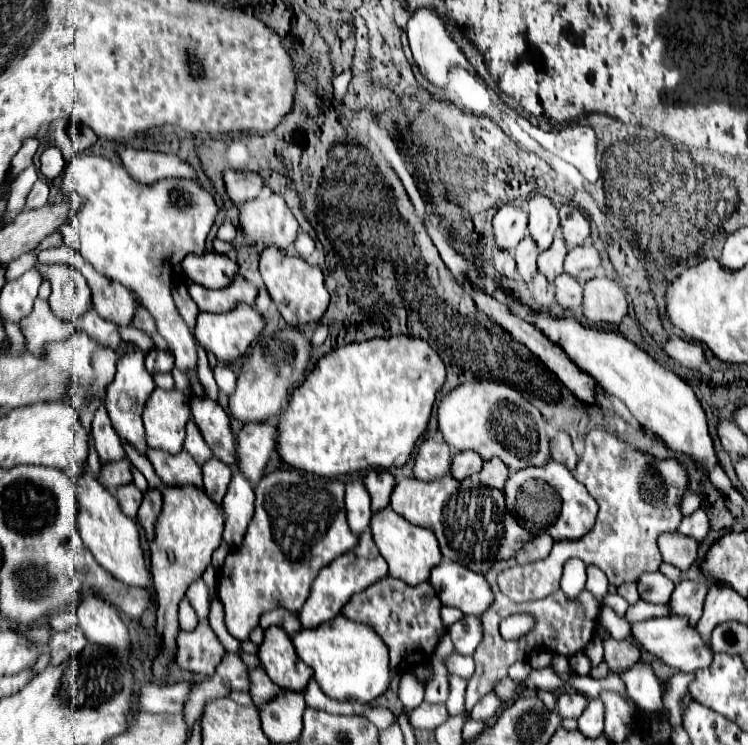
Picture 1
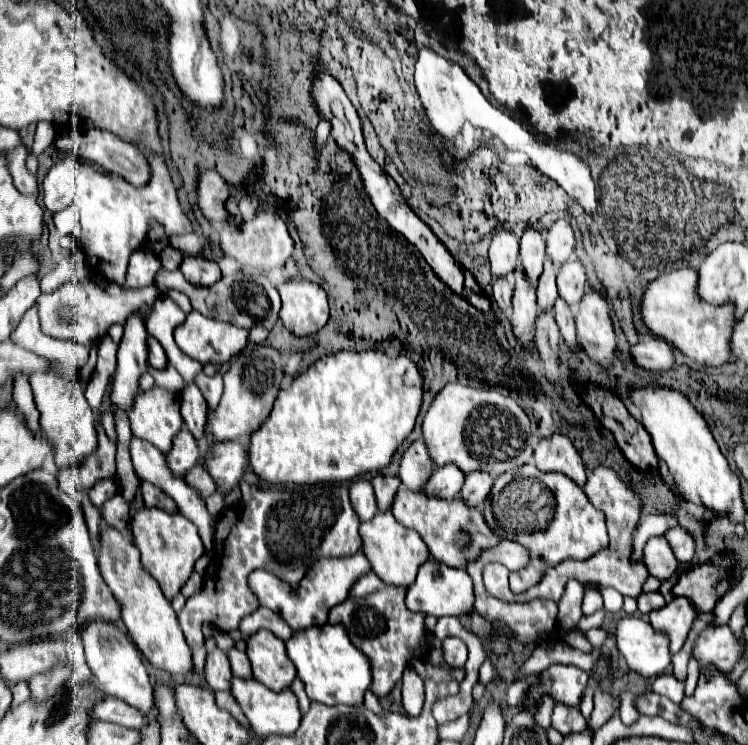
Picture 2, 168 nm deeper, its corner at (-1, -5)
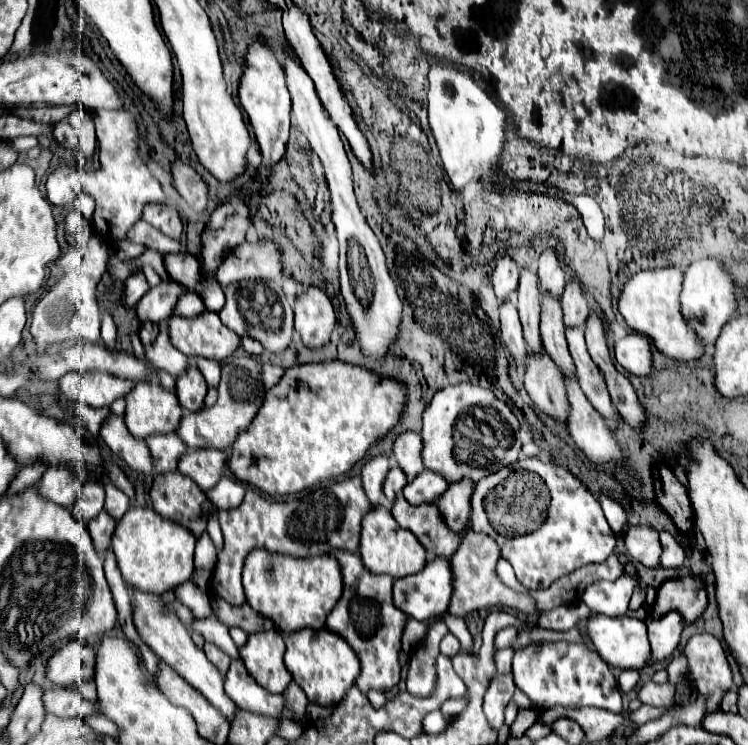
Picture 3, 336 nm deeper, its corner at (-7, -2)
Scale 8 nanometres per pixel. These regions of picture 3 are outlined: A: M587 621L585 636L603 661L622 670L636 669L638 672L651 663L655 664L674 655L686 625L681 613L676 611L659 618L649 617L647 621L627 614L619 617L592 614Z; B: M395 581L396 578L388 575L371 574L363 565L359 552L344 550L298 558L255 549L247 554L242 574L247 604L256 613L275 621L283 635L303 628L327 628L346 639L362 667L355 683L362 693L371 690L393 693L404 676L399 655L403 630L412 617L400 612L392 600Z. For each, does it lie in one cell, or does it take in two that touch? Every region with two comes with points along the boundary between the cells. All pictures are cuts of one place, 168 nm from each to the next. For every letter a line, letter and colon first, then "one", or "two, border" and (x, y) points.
A: two, border (646, 621), (647, 638), (651, 652), (649, 660), (651, 662)
B: two, border (331, 554), (338, 561), (342, 575), (343, 590), (338, 601), (327, 614), (326, 627)

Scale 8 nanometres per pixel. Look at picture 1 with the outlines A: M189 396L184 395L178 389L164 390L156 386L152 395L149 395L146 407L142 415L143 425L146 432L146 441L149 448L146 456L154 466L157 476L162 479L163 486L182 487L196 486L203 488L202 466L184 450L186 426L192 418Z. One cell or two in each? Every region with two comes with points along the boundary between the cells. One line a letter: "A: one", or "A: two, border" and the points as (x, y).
A: two, border (182, 447), (175, 454), (154, 447), (149, 448)

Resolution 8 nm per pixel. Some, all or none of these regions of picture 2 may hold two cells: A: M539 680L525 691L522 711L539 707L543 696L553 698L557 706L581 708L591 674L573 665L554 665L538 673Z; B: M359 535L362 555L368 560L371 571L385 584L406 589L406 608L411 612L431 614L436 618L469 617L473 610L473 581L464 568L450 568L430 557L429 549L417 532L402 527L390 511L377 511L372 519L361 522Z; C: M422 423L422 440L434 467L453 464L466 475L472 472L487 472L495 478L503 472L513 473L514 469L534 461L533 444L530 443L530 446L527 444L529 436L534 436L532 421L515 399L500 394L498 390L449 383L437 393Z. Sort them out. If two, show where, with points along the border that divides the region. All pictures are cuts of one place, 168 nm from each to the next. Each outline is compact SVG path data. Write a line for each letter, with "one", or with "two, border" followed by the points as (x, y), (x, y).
A: one
B: two, border (429, 556), (419, 566), (413, 581), (405, 588)
C: one

